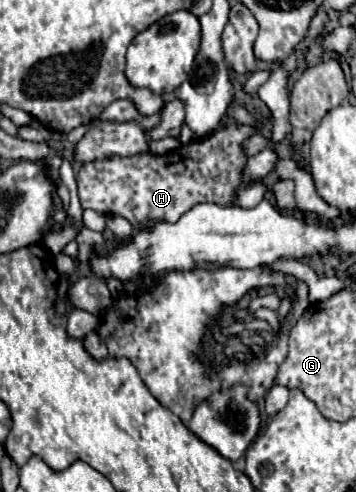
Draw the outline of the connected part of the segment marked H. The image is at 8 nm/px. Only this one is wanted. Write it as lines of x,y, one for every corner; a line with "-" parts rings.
227,125
221,131
215,131
213,135
207,135
203,139
197,139
189,145
183,145
181,151
167,155
135,155
135,157
111,157
105,161
93,161
85,163
77,175
77,187
79,187
79,199
83,209
95,209
101,215
123,215
133,227
151,225
155,219
165,219
169,223
175,223
185,211
189,211
193,205
209,201
217,205
233,205
233,195
237,189
247,187
241,183
239,175
245,167
245,153
241,151
241,143
253,135
251,127
245,125

